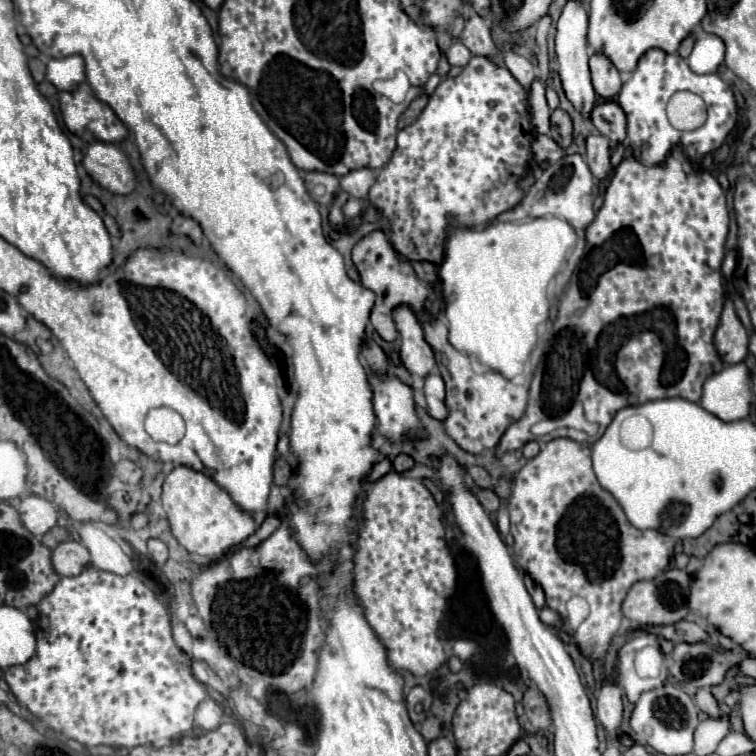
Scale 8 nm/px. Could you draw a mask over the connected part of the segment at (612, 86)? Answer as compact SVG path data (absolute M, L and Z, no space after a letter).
M592 54L590 56L590 72L592 72L592 84L600 98L610 100L620 92L622 80L616 66L610 62L606 54Z

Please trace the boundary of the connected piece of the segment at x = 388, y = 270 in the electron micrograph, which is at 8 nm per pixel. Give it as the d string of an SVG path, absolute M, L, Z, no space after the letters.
M374 230L368 236L364 236L352 250L352 260L354 266L360 274L360 282L364 288L372 290L376 294L376 302L374 308L370 312L370 322L376 328L376 332L386 340L386 342L394 342L398 338L398 330L392 318L394 308L398 306L408 306L412 312L416 312L418 316L424 312L426 308L426 300L428 300L428 288L416 278L414 272L402 272L402 256L394 250L394 246L390 244L388 236L382 230Z

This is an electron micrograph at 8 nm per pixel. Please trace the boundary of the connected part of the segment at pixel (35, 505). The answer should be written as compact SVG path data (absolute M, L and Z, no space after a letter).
M34 494L22 498L18 512L22 516L22 524L34 536L44 536L48 530L52 530L56 526L56 520L58 520L56 506Z

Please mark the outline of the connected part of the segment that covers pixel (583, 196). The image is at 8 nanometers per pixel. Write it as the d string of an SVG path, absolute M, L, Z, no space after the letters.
M572 154L566 158L560 158L556 164L550 164L546 168L546 172L540 176L540 180L534 182L534 186L530 188L530 192L520 200L520 204L516 204L514 208L502 212L496 222L524 222L528 218L544 218L544 216L554 216L554 218L562 218L566 220L578 236L578 244L574 250L570 250L568 254L568 262L570 266L576 264L576 260L580 258L582 246L584 246L584 230L586 226L594 220L594 206L592 206L592 174L584 162L582 156Z

